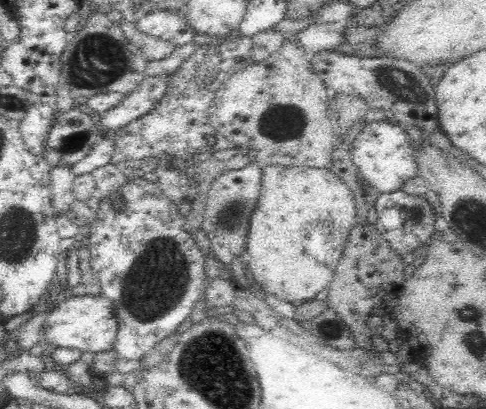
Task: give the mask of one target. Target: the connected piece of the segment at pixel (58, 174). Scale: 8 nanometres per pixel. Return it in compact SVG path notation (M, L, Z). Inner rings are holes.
M58 164L51 170L51 199L57 218L60 214L65 215L76 200L72 191L74 178L76 178L76 175L71 166Z

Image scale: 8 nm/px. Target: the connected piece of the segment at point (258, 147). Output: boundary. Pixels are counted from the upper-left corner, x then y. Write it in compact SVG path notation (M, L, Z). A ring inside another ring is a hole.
M293 36L286 38L282 46L268 56L266 61L253 63L244 68L217 90L210 105L210 120L215 122L218 132L234 146L246 149L255 162L266 166L327 166L327 155L334 148L334 129L330 126L326 85L312 71L309 55L299 47Z

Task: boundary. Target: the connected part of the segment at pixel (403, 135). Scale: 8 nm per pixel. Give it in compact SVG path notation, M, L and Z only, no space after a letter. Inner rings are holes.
M390 121L365 124L351 141L351 160L380 194L396 192L411 178L418 177L418 165L414 162L414 142L401 124Z

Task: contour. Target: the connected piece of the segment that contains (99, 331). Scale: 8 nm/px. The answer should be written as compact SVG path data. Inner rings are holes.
M65 294L46 314L43 334L52 347L71 348L82 352L108 352L116 342L118 319L110 299L100 296Z

